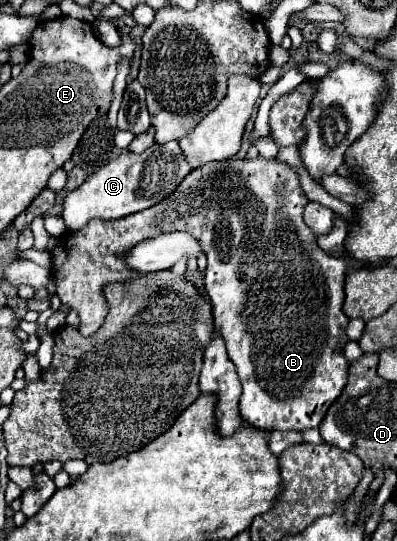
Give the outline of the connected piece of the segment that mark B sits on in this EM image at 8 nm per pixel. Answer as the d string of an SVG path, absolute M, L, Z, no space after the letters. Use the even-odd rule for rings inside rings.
M258 156L254 160L212 162L192 170L172 196L140 214L130 214L120 220L92 220L84 230L72 234L70 230L64 232L52 252L56 294L62 304L78 310L78 332L82 336L92 336L102 326L108 312L108 304L100 294L104 284L138 276L120 262L120 254L124 254L128 246L134 246L134 242L154 238L160 232L188 232L200 242L208 256L204 286L212 304L216 330L224 338L228 356L242 382L240 414L244 422L260 430L318 428L328 406L336 400L346 382L348 360L342 356L342 348L348 342L348 318L342 312L346 266L344 260L332 258L316 244L316 236L304 222L306 204L308 198L296 170L278 156L270 160ZM256 252L258 268L248 268Z

